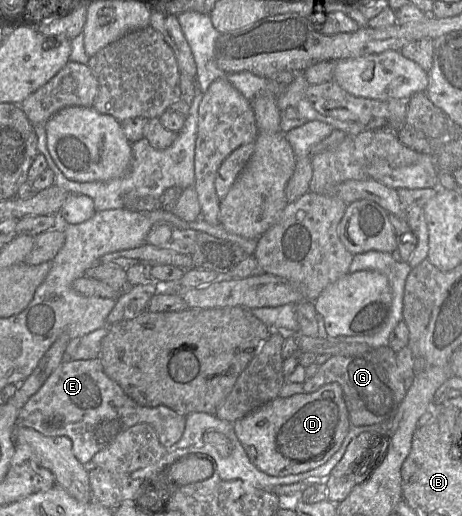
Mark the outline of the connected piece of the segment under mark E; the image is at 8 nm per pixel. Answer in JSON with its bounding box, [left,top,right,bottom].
[17,358,185,466]

